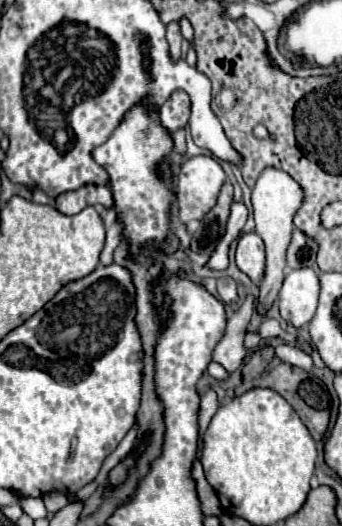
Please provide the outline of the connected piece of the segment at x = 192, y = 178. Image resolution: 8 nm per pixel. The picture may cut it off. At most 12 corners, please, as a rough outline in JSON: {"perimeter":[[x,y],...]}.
{"perimeter":[[187,158],[175,184],[183,224],[215,206],[227,176],[215,158]]}

